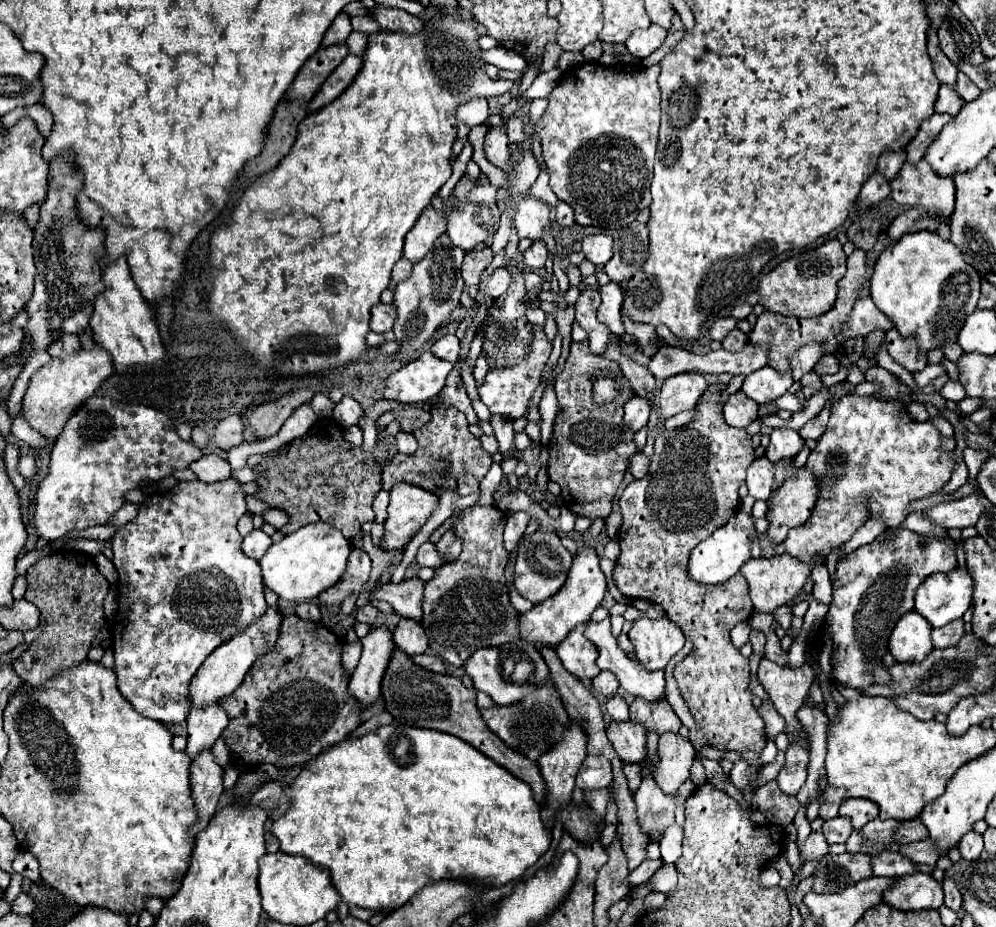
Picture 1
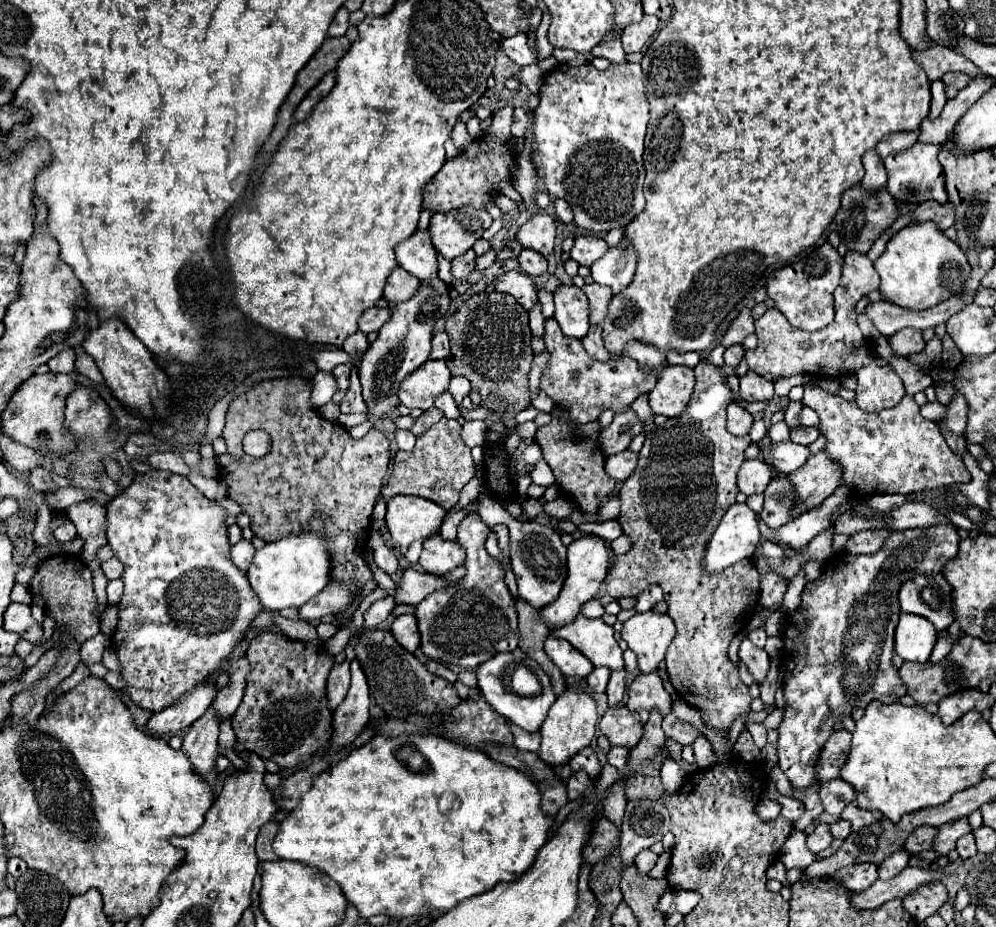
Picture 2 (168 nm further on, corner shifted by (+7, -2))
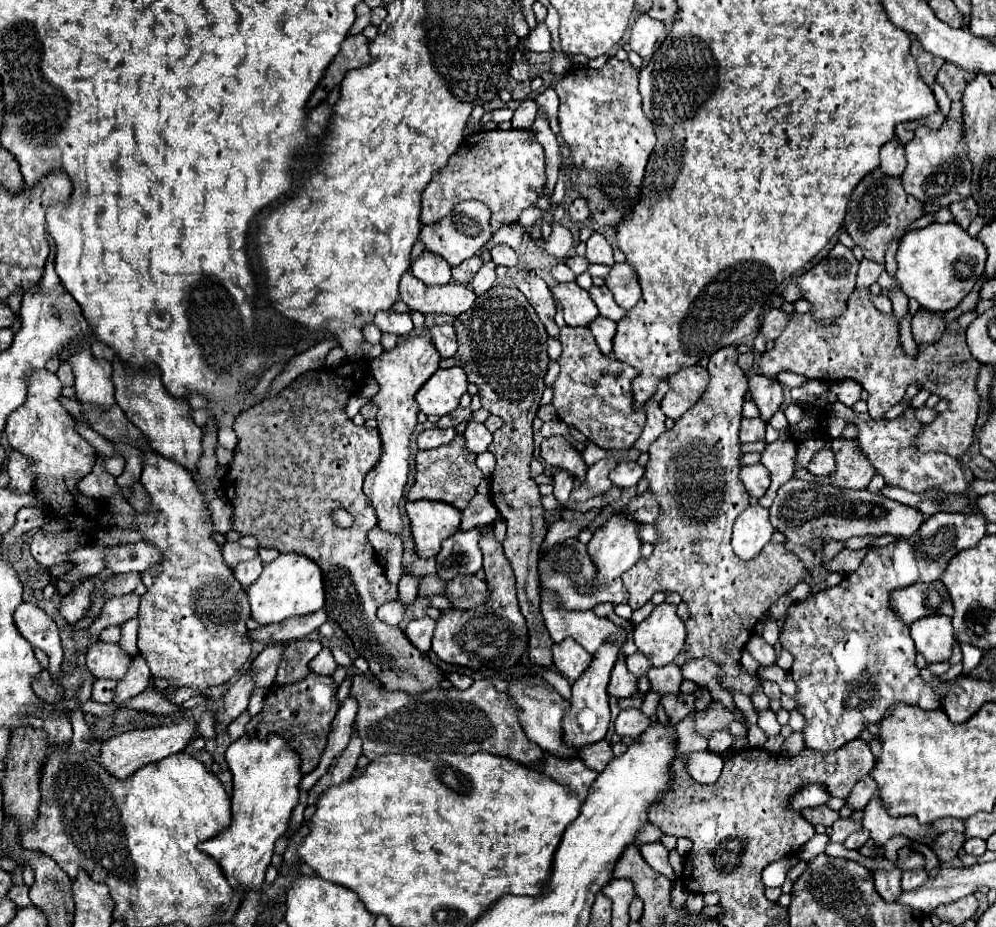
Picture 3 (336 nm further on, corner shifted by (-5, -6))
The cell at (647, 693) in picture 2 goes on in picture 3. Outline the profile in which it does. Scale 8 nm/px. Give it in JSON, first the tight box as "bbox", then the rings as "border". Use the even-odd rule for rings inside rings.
{"bbox":[648,664,684,694],"border":[[[668,664],[662,668],[650,668],[648,674],[652,690],[660,692],[660,694],[678,694],[680,692],[680,682],[684,680],[680,666],[676,664]]]}

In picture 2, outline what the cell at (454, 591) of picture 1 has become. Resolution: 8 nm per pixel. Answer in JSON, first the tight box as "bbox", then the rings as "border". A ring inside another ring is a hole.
{"bbox":[416,514,518,670],"border":[[[468,514],[458,526],[458,542],[466,548],[466,576],[460,584],[432,592],[416,606],[416,620],[422,634],[422,652],[436,662],[462,670],[474,670],[498,652],[512,652],[518,646],[518,614],[514,598],[504,584],[504,570],[498,560],[488,556],[484,542],[490,528],[478,514]]]}

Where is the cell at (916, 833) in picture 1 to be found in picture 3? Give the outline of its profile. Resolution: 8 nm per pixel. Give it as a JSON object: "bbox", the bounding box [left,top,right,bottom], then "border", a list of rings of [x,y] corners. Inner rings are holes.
{"bbox":[934,832,966,862],"border":[[[944,832],[938,836],[936,844],[934,844],[934,852],[938,856],[940,862],[950,862],[952,858],[958,856],[960,848],[964,846],[966,838],[964,834],[958,834],[958,832]]]}

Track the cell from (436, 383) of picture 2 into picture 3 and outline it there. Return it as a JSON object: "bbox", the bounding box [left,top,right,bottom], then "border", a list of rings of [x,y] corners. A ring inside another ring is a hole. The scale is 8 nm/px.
{"bbox":[416,368,468,416],"border":[[[462,368],[436,370],[430,380],[418,390],[416,402],[424,414],[444,416],[458,408],[462,394],[466,392],[468,380]]]}

